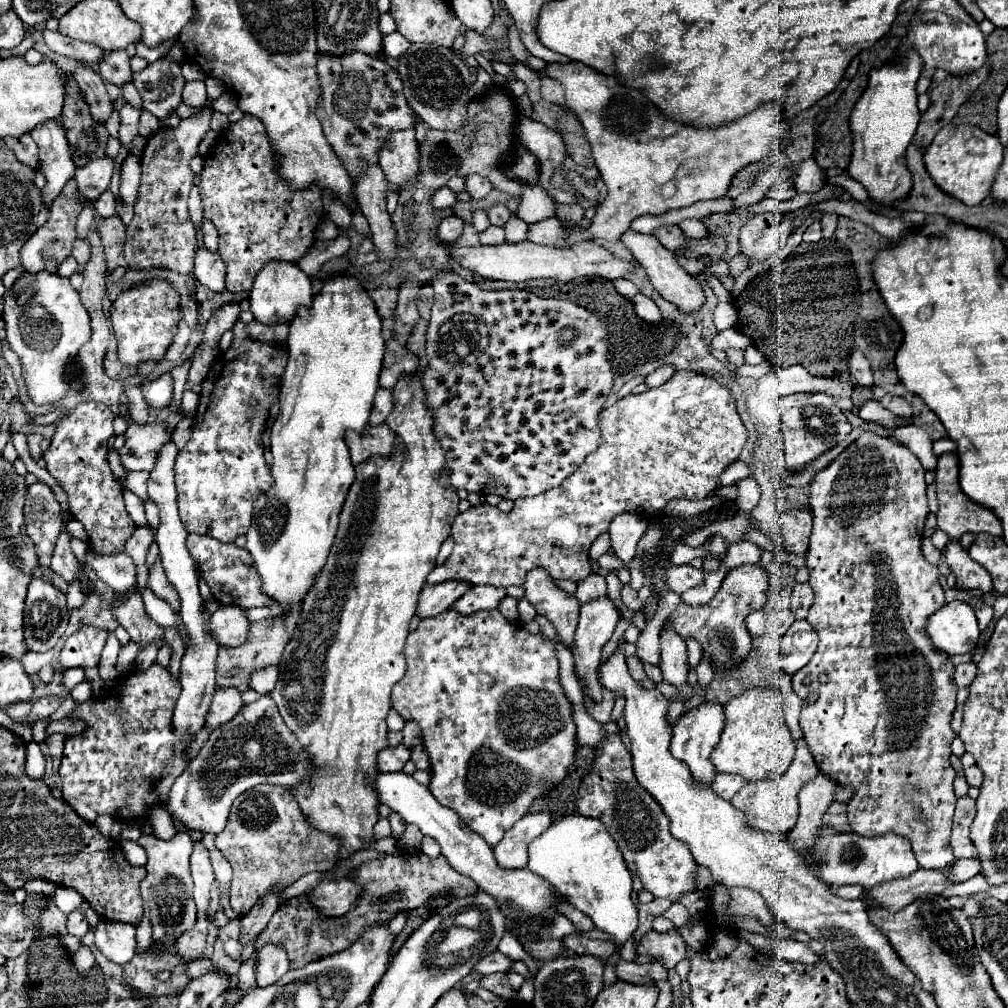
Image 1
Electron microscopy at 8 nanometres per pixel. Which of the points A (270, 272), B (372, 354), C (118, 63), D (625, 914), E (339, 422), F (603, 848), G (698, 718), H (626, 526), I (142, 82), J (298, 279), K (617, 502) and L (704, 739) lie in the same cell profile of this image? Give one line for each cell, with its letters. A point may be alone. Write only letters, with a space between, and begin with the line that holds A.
A J
B E
C
D F
G L
H
I
K

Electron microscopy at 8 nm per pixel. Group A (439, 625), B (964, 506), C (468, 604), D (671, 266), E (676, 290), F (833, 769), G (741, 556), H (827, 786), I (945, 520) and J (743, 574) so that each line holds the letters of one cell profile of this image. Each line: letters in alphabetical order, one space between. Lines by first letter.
A
B I
C
D E
F
G
H
J

